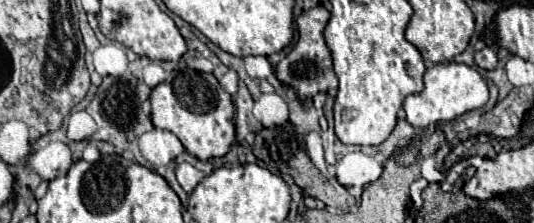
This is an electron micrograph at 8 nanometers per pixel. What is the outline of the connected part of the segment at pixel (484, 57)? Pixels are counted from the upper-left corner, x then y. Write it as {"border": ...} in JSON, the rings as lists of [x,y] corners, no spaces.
{"border":[[[485,47],[485,49],[481,49],[481,51],[477,51],[475,53],[475,63],[481,67],[481,69],[495,69],[495,65],[497,65],[497,55],[495,55],[495,51],[493,49],[489,49],[489,47]]]}

